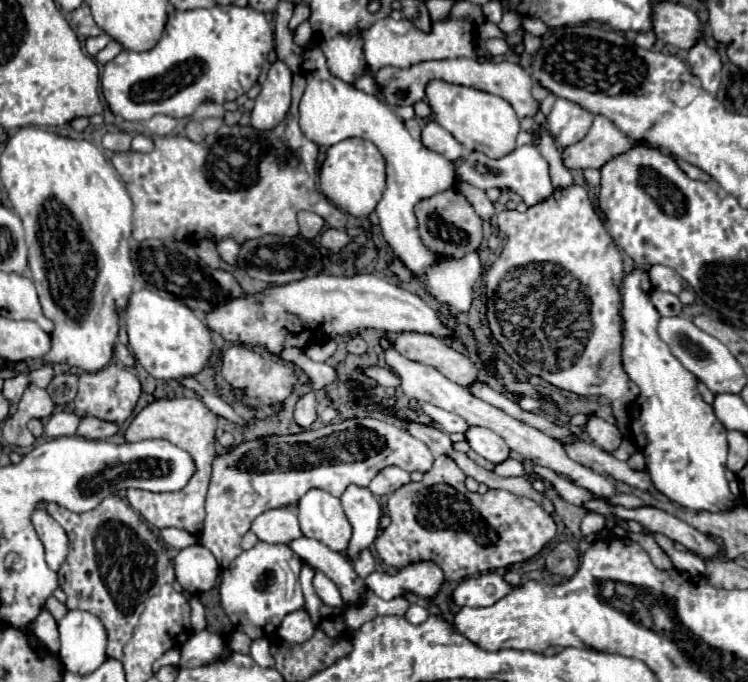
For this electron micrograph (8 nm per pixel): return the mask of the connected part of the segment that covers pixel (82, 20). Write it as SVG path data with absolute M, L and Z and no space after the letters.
M82 4L80 8L76 8L72 12L72 20L70 20L72 28L76 30L76 34L84 36L84 38L90 38L90 36L100 36L102 34L102 28L98 28L98 24L94 22L92 14L90 14L90 8L86 4Z

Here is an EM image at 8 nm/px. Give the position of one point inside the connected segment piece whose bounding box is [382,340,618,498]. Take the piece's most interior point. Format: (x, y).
(424, 383)

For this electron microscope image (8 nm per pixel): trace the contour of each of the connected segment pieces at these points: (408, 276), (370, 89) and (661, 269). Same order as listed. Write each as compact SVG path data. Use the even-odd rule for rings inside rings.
M396 258L390 262L390 270L392 270L392 272L394 272L402 282L410 282L410 280L414 278L412 272L408 272L408 268L406 268L400 260L396 260Z
M364 74L364 76L360 76L358 80L354 80L352 84L354 84L358 90L366 92L366 94L376 94L376 84L372 84L372 74Z
M652 266L650 276L652 276L652 284L658 290L672 292L672 294L682 292L682 276L674 268L670 268L670 266Z

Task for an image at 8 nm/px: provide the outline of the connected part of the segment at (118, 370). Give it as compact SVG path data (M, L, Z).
M110 364L110 366L102 368L100 372L80 374L80 388L78 388L78 394L74 398L74 406L76 406L76 412L80 416L90 414L90 416L96 416L100 420L110 420L110 422L122 424L126 418L132 416L132 412L140 400L140 394L142 394L142 386L140 386L138 376L124 366Z

